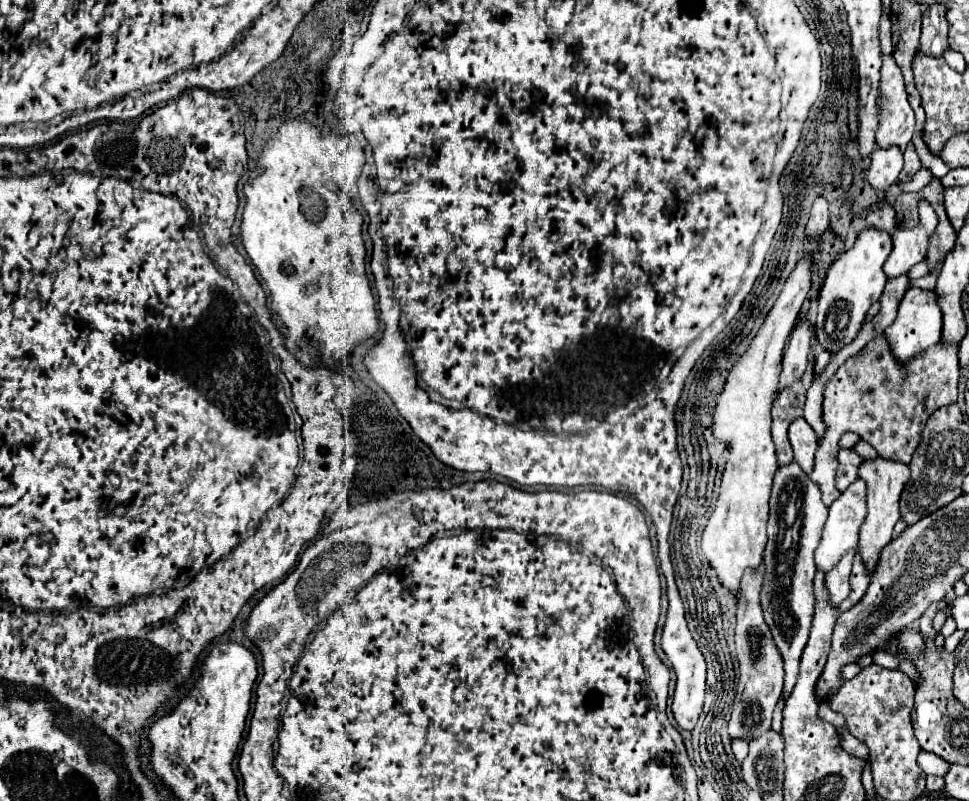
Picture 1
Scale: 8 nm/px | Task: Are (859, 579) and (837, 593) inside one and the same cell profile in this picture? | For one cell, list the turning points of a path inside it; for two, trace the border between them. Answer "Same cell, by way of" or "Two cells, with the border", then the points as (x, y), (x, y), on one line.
Two cells, with the border (837, 606), (843, 603), (843, 601), (846, 600), (846, 598), (848, 598), (848, 596), (850, 595), (849, 577), (857, 553)

